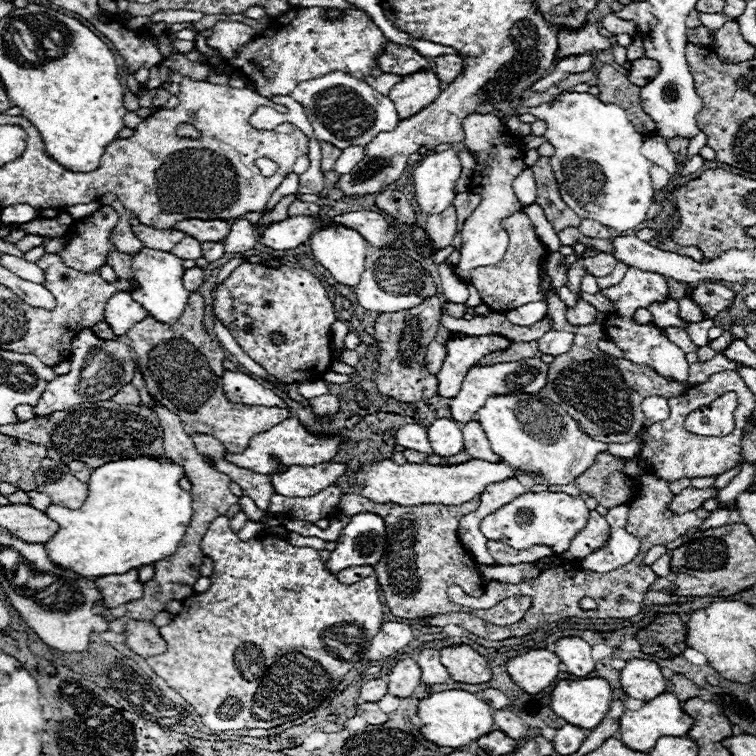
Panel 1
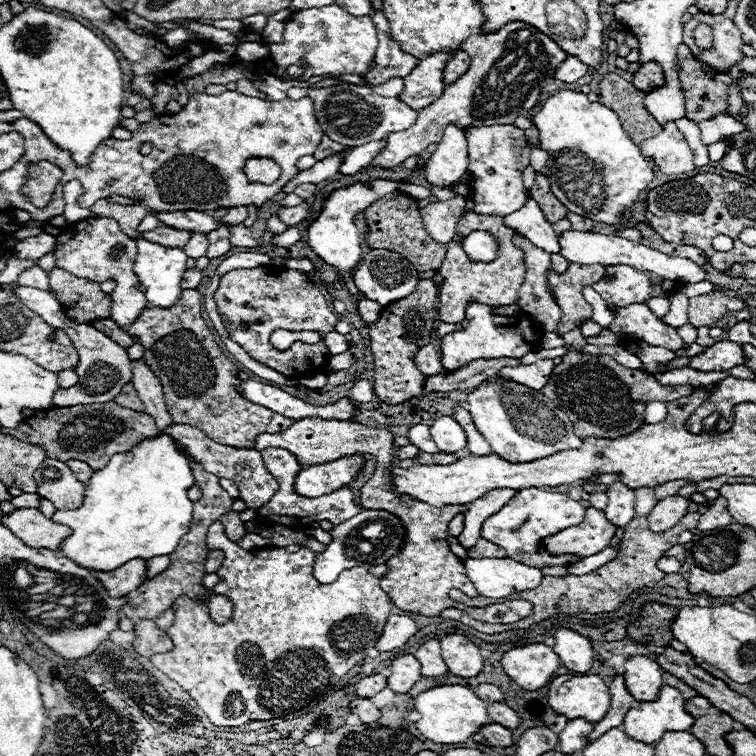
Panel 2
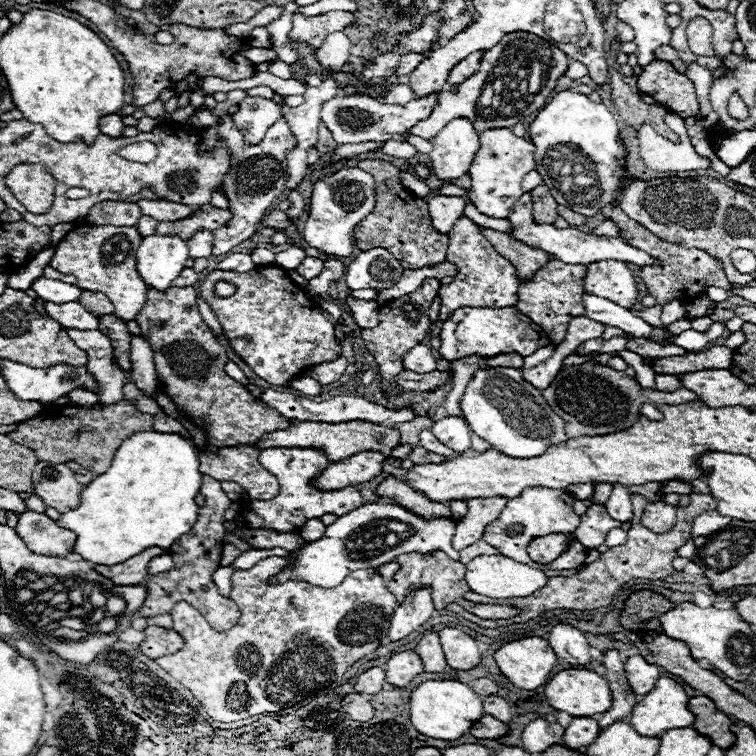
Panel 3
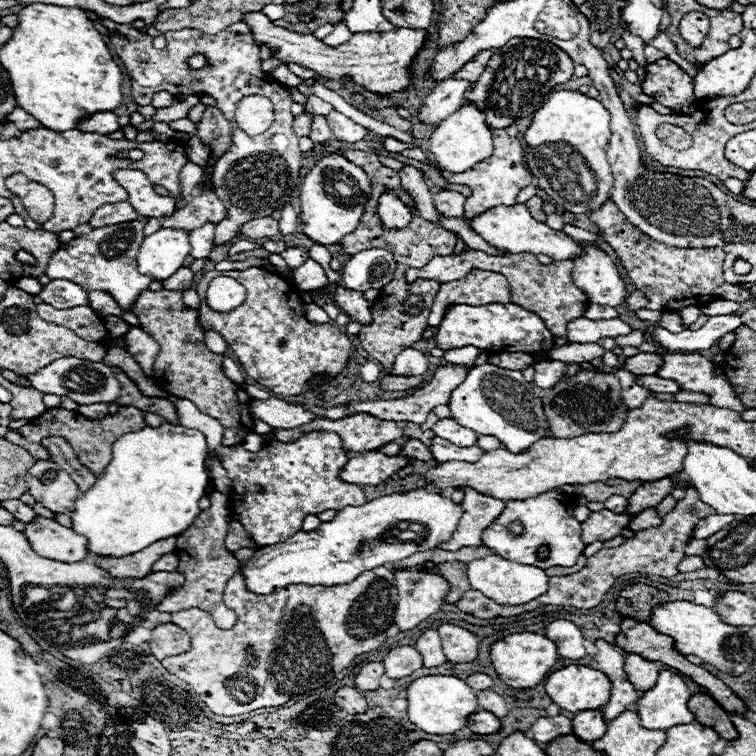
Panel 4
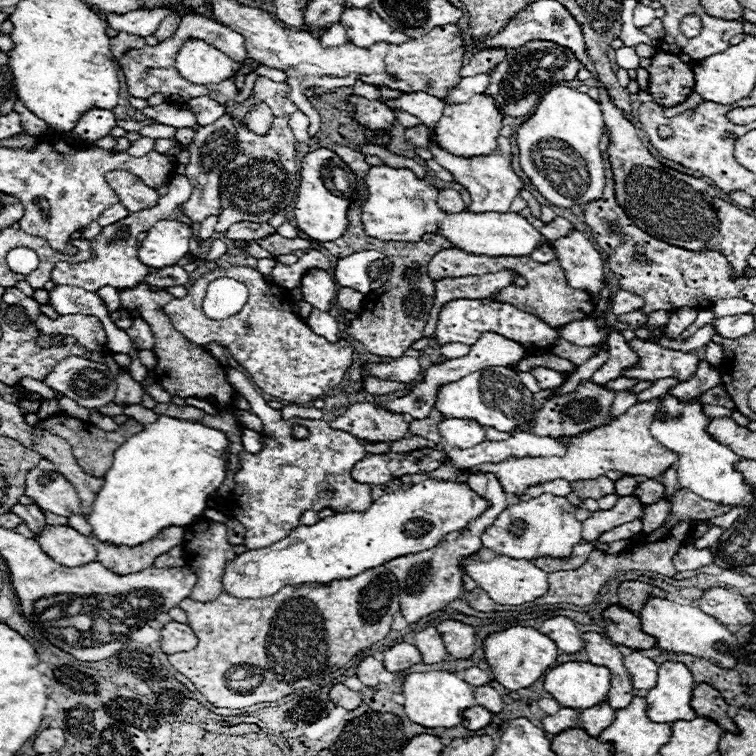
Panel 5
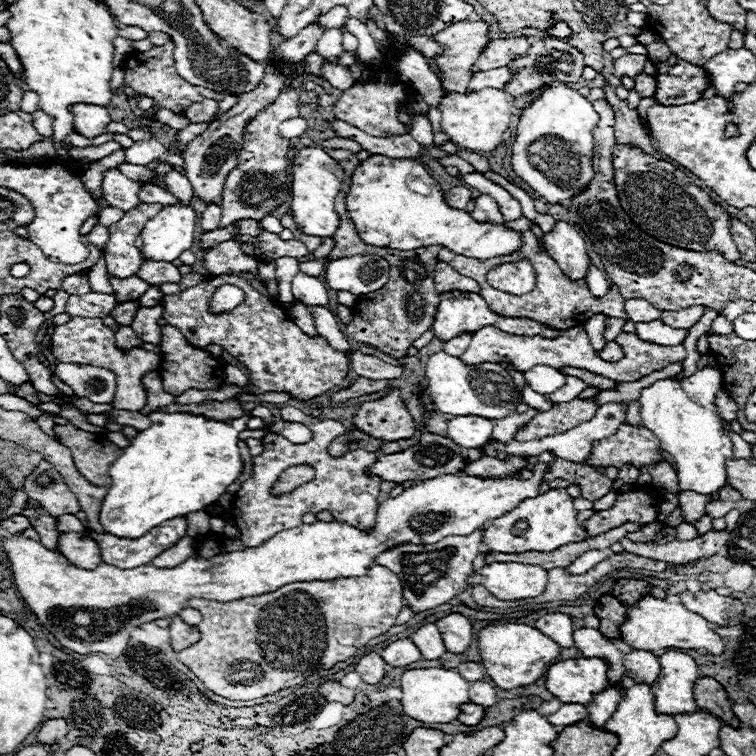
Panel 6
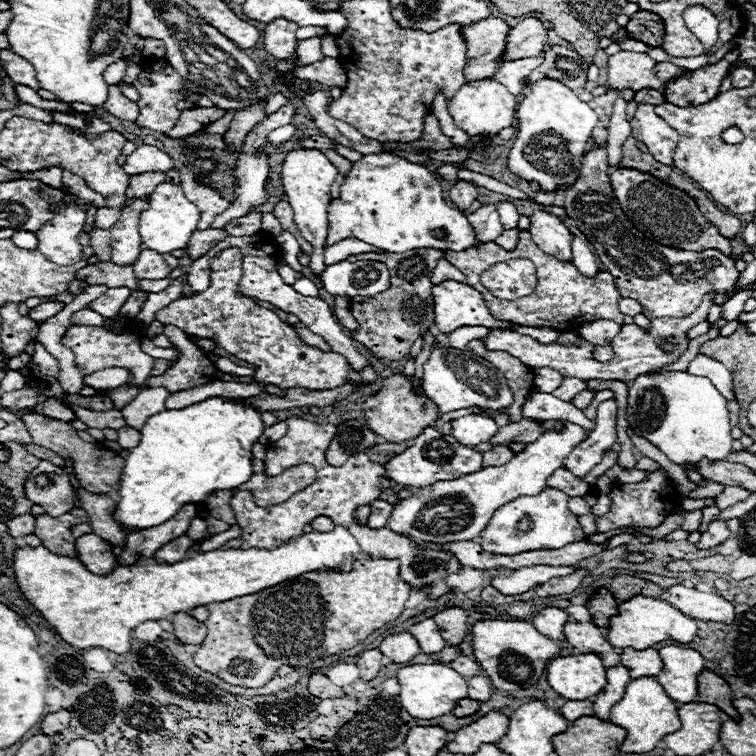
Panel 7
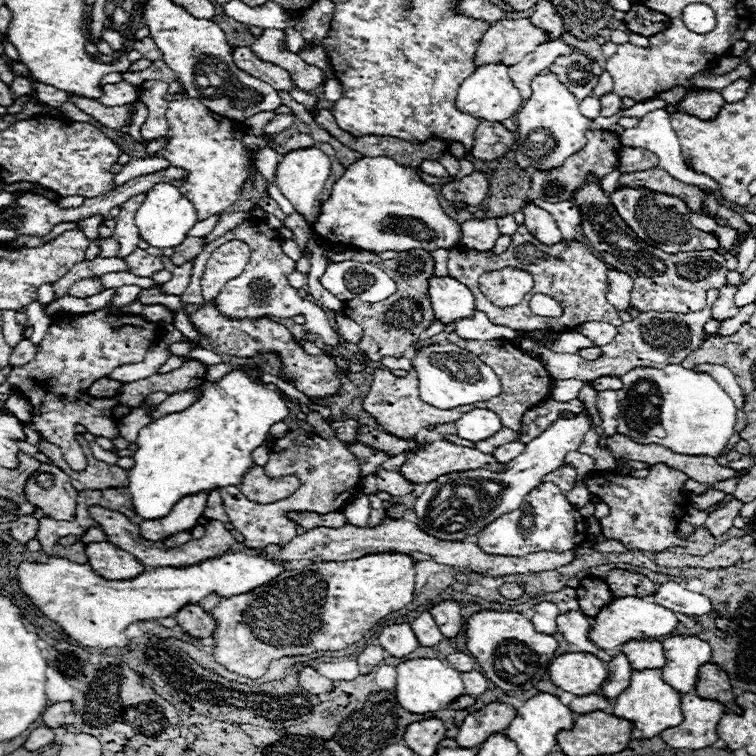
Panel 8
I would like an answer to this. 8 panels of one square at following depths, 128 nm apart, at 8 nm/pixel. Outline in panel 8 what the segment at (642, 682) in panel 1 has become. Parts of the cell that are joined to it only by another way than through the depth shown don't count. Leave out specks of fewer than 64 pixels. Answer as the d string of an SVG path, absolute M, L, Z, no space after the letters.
M630 640L622 644L620 650L628 656L634 670L660 668L666 662L662 652L662 642L658 640Z

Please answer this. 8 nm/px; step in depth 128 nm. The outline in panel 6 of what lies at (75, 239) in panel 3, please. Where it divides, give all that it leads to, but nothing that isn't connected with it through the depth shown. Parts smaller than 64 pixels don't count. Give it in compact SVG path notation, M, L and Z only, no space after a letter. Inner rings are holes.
M138 204L128 210L122 220L112 224L110 240L106 244L106 270L116 278L134 276L142 264L140 250L136 248L136 240L148 222L148 218L160 212L160 204ZM80 274L66 276L64 284L62 284L62 290L68 292L68 294L76 294L76 296L88 294L90 292L90 282L88 282L88 278L82 278Z

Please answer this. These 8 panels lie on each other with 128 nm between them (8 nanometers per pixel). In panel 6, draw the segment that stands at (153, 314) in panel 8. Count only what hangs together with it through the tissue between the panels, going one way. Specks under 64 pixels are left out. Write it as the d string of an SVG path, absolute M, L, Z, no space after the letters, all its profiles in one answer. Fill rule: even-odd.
M222 274L210 282L200 282L198 286L188 288L180 294L164 296L162 318L170 326L180 328L180 332L192 346L204 348L208 344L218 344L250 370L248 386L228 386L230 396L290 392L296 400L310 400L338 386L346 378L350 366L346 354L334 350L320 336L306 336L274 300L264 298L248 284L248 280L234 274ZM222 284L238 286L244 292L244 302L226 314L212 314L210 300L214 290Z

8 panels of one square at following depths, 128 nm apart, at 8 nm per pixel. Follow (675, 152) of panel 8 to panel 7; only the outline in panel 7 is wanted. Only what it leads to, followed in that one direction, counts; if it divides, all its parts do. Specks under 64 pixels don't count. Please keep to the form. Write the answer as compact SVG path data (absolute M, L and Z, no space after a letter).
M638 104L638 110L632 118L632 136L644 142L644 146L652 152L660 164L672 164L672 152L678 144L678 132L670 128L660 116L656 116L652 104Z

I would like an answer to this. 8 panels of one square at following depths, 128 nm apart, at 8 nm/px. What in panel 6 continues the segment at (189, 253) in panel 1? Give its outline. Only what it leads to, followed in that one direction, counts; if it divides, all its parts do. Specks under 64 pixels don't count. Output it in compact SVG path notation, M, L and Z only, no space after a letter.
M208 204L208 206L206 206L206 210L202 212L200 228L202 228L204 232L210 232L212 228L216 228L216 226L218 226L218 222L220 222L220 214L222 214L220 204Z

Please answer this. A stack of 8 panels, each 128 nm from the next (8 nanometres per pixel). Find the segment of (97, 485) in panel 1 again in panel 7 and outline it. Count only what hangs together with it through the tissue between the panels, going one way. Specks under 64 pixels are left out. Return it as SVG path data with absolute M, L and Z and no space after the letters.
M220 396L182 410L164 410L150 416L140 430L140 444L124 458L116 520L132 530L158 526L172 518L184 504L202 502L212 490L238 488L252 476L252 446L258 442L264 428L262 412L246 408L238 402L224 400Z

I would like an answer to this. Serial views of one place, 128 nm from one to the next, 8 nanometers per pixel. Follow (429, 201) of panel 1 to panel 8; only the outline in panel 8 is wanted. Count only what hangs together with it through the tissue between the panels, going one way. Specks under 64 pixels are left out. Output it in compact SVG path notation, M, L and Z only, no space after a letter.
M506 64L478 66L478 70L460 84L460 90L456 96L456 108L460 108L460 112L466 112L466 114L472 114L474 118L482 118L490 122L502 122L506 118L512 118L520 110L522 102L524 100L520 98L518 88L512 84L508 76Z

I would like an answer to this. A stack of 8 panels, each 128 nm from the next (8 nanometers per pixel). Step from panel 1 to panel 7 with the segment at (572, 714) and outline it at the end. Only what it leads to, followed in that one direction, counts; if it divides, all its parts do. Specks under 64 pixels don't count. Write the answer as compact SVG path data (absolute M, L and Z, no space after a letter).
M596 654L558 656L548 664L548 684L568 700L586 700L604 688L606 668Z

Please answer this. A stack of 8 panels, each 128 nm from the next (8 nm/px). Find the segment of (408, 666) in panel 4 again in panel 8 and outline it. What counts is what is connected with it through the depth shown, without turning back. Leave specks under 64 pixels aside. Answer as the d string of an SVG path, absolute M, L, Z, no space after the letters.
M392 624L392 626L386 626L382 628L380 632L380 646L390 654L390 656L396 656L396 658L402 658L410 652L414 652L420 644L410 628L410 624Z

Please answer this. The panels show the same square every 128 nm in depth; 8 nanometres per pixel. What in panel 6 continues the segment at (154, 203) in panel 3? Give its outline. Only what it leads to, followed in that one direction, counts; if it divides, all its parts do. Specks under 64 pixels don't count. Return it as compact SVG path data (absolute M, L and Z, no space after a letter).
M110 168L104 172L104 178L102 178L102 188L104 188L104 200L110 204L110 206L116 206L124 212L132 210L138 202L138 190L140 190L140 184L126 178L118 168Z

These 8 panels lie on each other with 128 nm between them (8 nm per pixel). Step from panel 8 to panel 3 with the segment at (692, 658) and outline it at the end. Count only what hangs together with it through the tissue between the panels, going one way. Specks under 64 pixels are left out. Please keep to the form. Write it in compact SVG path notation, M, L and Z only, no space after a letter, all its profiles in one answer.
M662 676L654 690L644 696L628 716L628 722L642 736L662 736L670 728L692 726L692 712L688 712L688 696L684 688L672 678Z

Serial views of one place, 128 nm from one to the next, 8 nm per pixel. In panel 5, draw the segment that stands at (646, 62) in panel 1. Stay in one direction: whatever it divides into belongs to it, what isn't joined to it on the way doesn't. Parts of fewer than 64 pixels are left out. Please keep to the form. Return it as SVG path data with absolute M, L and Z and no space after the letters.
M654 48L656 56L648 68L650 86L648 92L652 100L664 108L682 104L688 94L694 90L694 72L688 64L684 64L678 56Z

